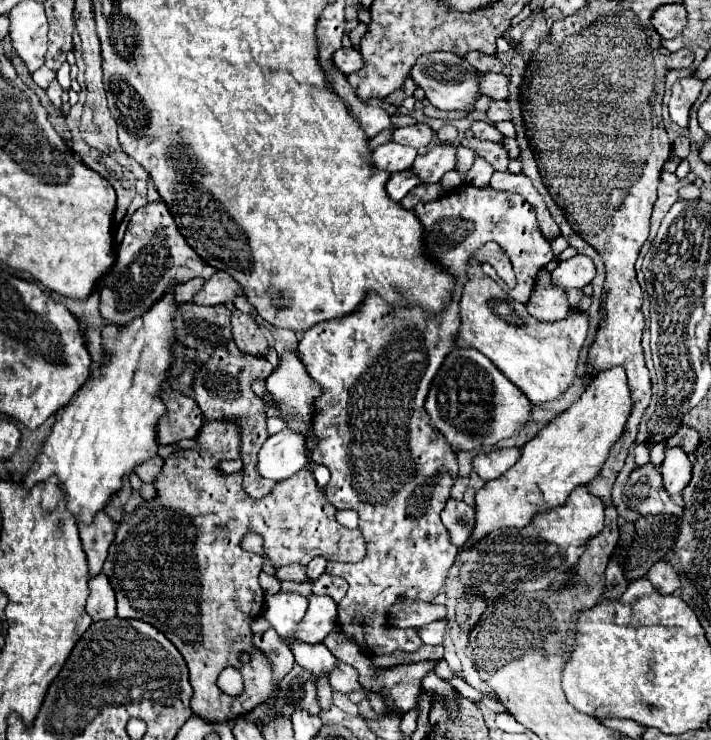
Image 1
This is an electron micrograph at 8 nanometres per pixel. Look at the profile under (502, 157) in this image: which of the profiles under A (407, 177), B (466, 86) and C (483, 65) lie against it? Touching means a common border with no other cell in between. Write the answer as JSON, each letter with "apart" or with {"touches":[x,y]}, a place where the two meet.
{"A":"apart","B":"apart","C":"apart"}

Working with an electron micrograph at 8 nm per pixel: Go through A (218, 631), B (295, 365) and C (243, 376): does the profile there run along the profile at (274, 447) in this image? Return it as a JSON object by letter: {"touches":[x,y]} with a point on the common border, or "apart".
{"A":{"touches":[294,474]},"B":{"touches":[299,434]},"C":{"touches":[257,460]}}

